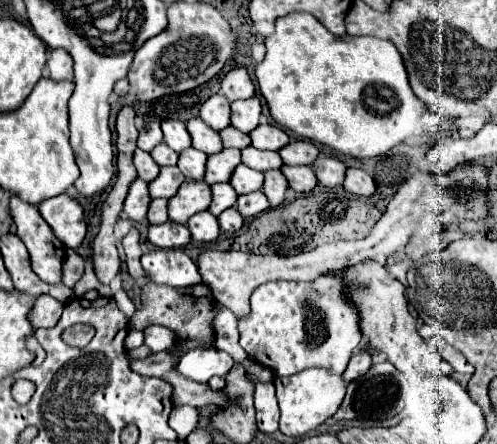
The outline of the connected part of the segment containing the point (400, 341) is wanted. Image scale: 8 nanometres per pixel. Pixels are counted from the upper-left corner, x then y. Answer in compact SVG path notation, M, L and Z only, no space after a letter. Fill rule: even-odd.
M365 260L345 272L337 274L339 278L345 280L359 280L365 284L365 288L355 288L353 290L353 300L359 306L361 312L361 330L363 336L369 338L369 346L383 352L391 364L397 366L397 370L405 370L407 374L423 374L423 376L451 376L455 370L437 354L433 352L427 342L419 336L415 328L415 318L409 314L407 300L405 300L405 288L399 280L391 280L387 270L373 262Z

